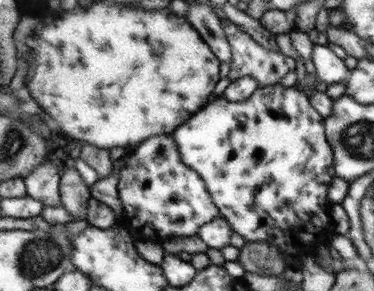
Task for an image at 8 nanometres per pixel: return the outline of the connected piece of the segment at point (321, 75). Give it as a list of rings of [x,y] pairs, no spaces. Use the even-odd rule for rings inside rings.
[[[314,44],[311,55],[319,80],[326,84],[346,82],[348,68],[344,59],[339,58],[327,45]]]

